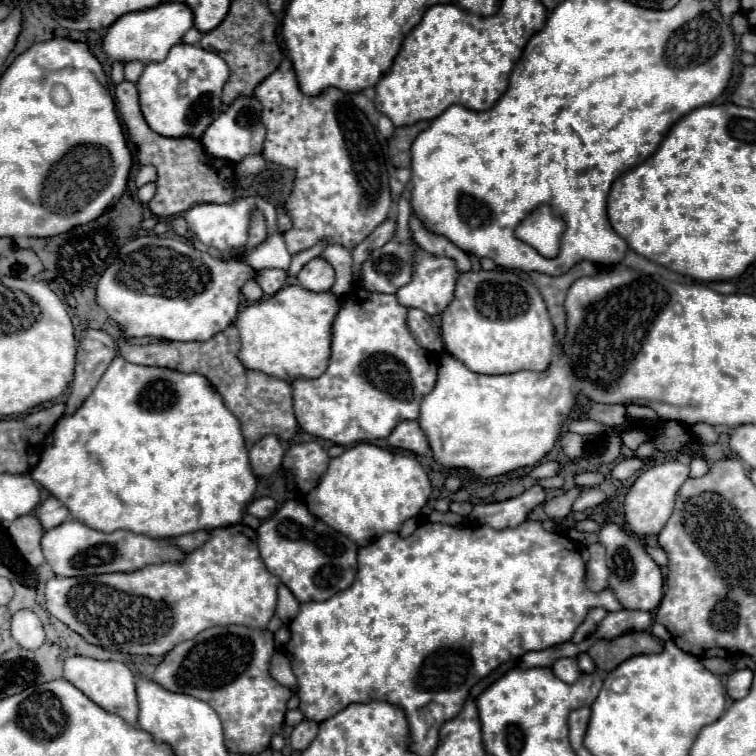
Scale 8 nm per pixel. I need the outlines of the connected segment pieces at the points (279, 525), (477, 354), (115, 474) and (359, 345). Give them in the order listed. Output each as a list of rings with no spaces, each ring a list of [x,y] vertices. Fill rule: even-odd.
[[[286,501],[258,527],[258,547],[268,571],[274,573],[300,603],[326,601],[352,585],[356,577],[358,545],[324,521],[316,519],[302,503]]]
[[[492,269],[492,271],[468,271],[458,277],[456,291],[452,303],[442,313],[442,341],[446,351],[462,361],[470,371],[484,375],[502,375],[516,373],[522,369],[528,371],[544,371],[552,359],[552,347],[556,343],[554,325],[550,321],[548,309],[540,291],[530,283],[520,279],[512,271]]]
[[[120,355],[110,363],[106,373],[100,377],[96,389],[92,395],[84,401],[84,405],[70,417],[62,417],[62,421],[54,427],[54,443],[44,451],[40,463],[32,471],[32,479],[42,483],[56,499],[60,499],[72,513],[74,519],[86,523],[88,527],[104,533],[112,533],[116,529],[128,529],[134,533],[142,533],[148,537],[180,537],[186,533],[194,533],[200,529],[216,529],[226,525],[242,523],[242,515],[246,505],[252,501],[254,491],[258,487],[258,477],[254,475],[248,459],[248,447],[244,443],[240,421],[230,413],[230,409],[224,405],[220,393],[214,389],[214,385],[198,373],[180,373],[166,367],[144,367],[144,365],[132,365]]]
[[[358,289],[342,297],[340,305],[340,313],[336,315],[332,327],[332,357],[326,373],[316,379],[298,377],[290,383],[296,421],[302,431],[328,439],[336,445],[356,445],[360,441],[386,439],[398,421],[418,419],[422,397],[428,395],[436,385],[438,359],[434,353],[422,349],[414,341],[406,327],[408,309],[402,307],[394,295]]]

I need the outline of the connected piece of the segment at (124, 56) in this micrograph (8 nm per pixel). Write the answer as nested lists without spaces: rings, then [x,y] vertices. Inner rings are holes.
[[[162,3],[152,9],[136,11],[136,13],[126,13],[120,17],[116,23],[110,25],[106,37],[104,37],[104,51],[112,61],[164,61],[168,51],[178,45],[184,37],[184,33],[194,25],[192,21],[192,9],[188,9],[186,3]]]

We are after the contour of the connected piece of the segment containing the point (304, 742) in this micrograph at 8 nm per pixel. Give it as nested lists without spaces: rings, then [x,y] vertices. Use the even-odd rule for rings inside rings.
[[[304,719],[302,723],[298,723],[298,725],[294,727],[294,731],[292,731],[292,735],[290,735],[290,745],[292,745],[292,749],[304,751],[304,749],[314,741],[316,733],[318,733],[318,723]]]

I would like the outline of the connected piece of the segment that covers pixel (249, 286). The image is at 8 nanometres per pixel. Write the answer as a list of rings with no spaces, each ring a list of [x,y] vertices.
[[[254,279],[246,281],[244,287],[242,287],[242,295],[248,299],[248,301],[260,301],[264,297],[264,291],[258,287],[258,283]]]

